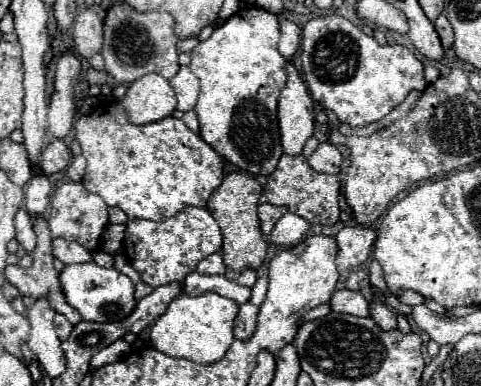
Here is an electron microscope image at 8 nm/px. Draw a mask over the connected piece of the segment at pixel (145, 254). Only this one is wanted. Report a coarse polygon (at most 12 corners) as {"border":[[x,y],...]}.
{"border":[[205,207],[127,221],[127,261],[151,287],[221,251]]}

